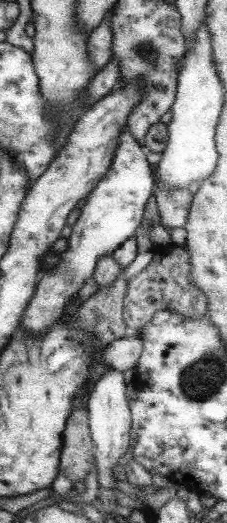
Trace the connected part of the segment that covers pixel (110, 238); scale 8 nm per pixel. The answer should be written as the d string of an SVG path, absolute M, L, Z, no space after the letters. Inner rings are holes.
M125 127L108 172L92 189L80 209L81 213L70 227L72 231L66 239L67 249L59 254L59 262L53 268L39 275L32 299L20 319L20 324L32 336L38 336L56 324L56 321L64 316L73 295L76 295L85 280L96 271L97 261L101 256L112 255L135 233L139 223L142 223L145 213L143 207L153 193L153 183L155 179L151 167L139 149L139 142Z

